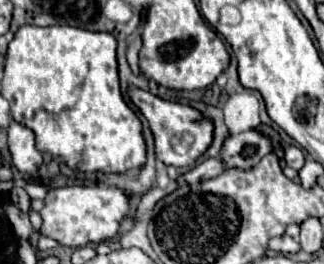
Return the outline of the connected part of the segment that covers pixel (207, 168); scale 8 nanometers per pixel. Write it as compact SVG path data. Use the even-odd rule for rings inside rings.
M209 158L209 160L205 160L205 162L201 162L199 166L195 166L193 170L189 170L187 174L183 174L181 178L179 178L179 182L183 184L199 184L199 182L203 182L203 180L209 180L209 178L215 178L215 176L219 176L221 172L225 170L225 166L223 166L223 162L221 162L221 158Z

